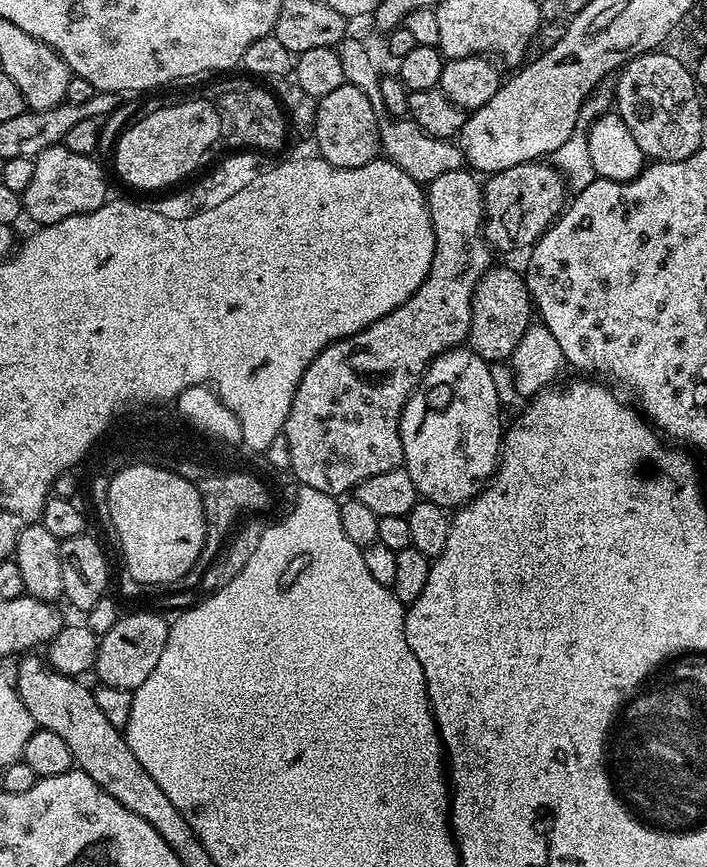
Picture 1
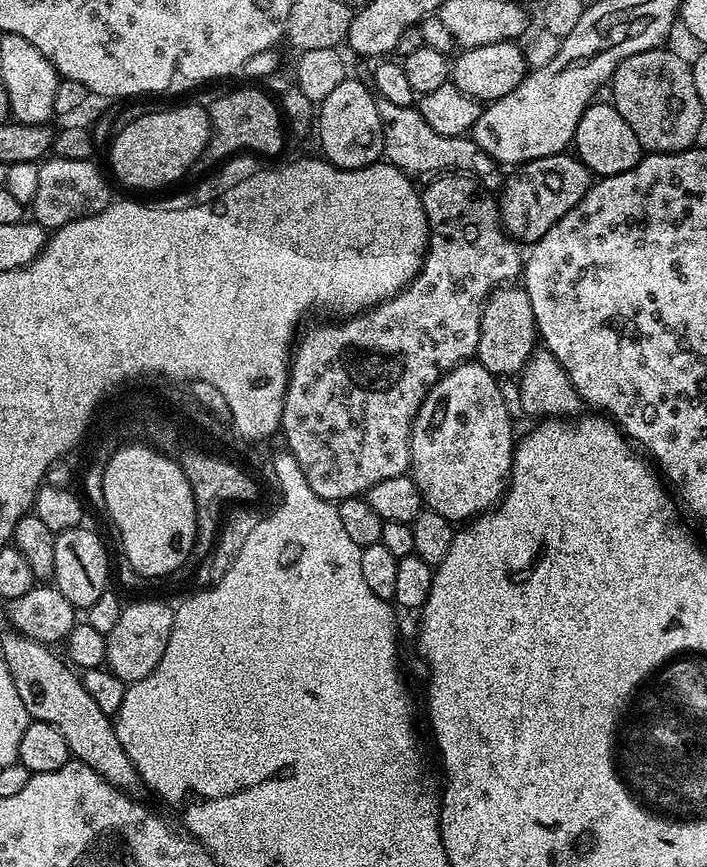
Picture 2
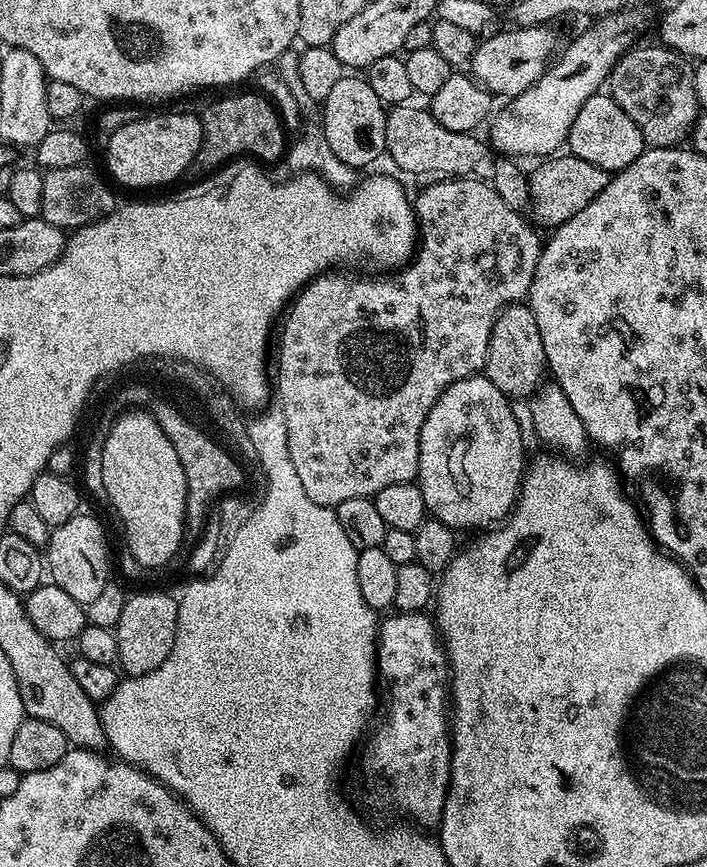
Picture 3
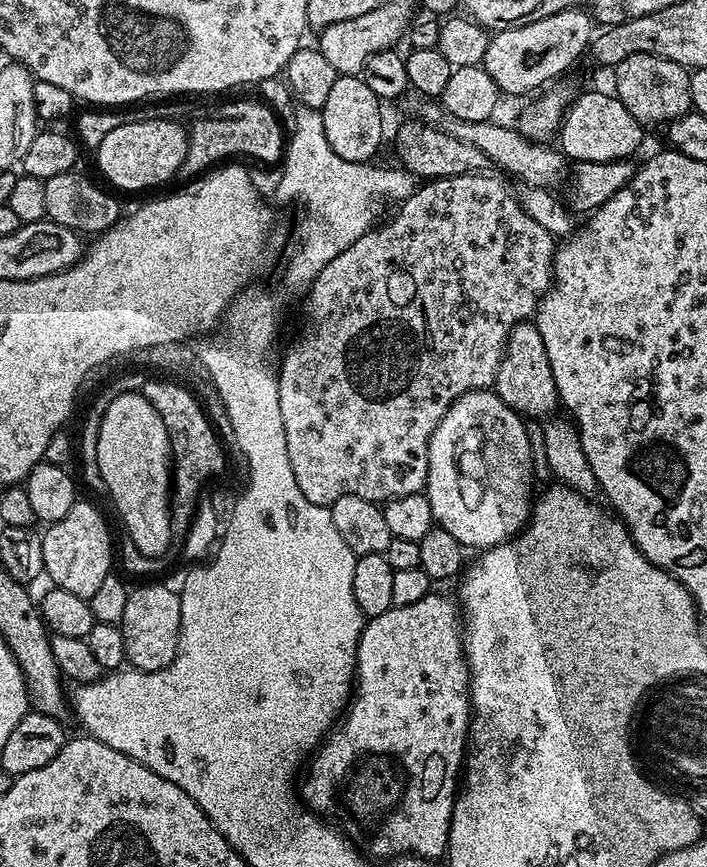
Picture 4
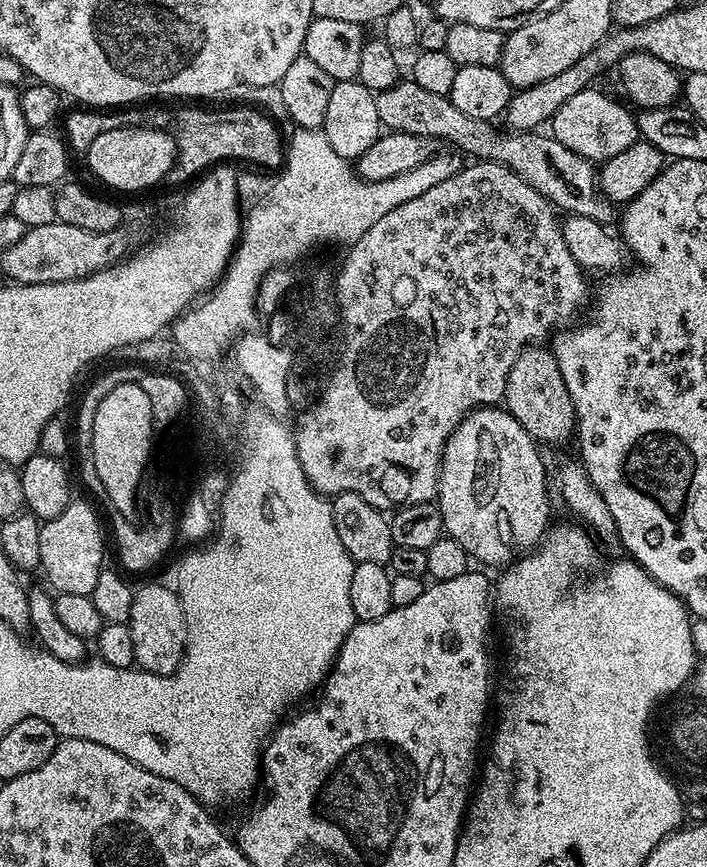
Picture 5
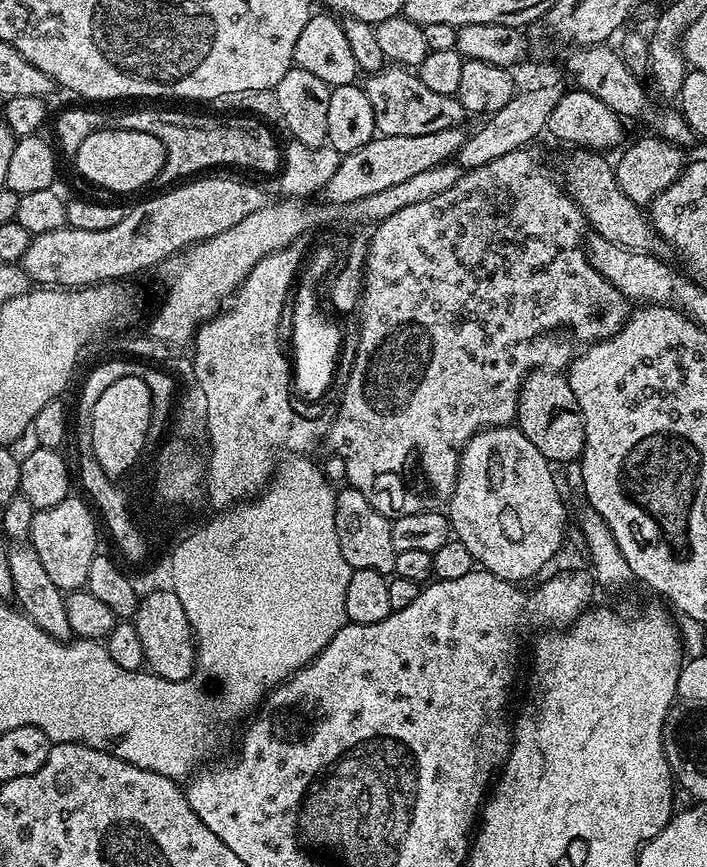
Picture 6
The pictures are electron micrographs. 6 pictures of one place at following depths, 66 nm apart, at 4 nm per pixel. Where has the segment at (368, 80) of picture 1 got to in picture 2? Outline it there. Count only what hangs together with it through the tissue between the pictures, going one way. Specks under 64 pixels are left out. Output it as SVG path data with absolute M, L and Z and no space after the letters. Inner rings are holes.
M377 97L376 105L382 121L383 157L387 163L394 165L409 177L417 178L416 176L422 174L432 176L447 172L466 174L471 172L470 170L474 172L473 175L480 177L488 175L492 168L494 169L492 157L485 154L471 137L435 133L415 107L396 106L394 102L380 97Z

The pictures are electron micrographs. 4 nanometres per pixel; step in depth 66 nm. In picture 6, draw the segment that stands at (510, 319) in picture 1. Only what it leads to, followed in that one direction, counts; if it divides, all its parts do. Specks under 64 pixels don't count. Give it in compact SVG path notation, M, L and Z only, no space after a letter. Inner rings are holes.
M533 370L520 387L520 405L516 411L515 423L522 434L534 442L538 454L542 454L553 465L579 461L584 455L586 426L578 398L570 390L567 375L556 370Z

